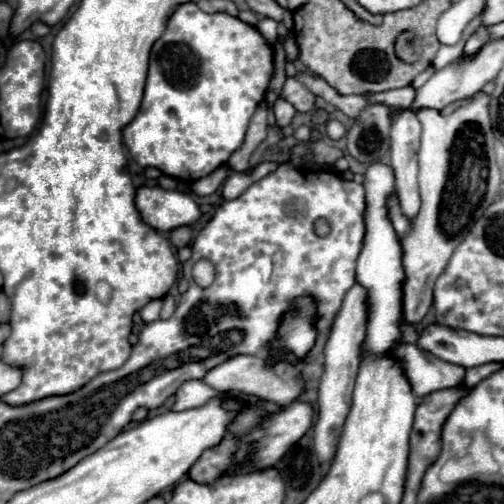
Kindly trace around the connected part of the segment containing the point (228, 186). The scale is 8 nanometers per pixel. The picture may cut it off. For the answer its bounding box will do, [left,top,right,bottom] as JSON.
[222,172,252,200]

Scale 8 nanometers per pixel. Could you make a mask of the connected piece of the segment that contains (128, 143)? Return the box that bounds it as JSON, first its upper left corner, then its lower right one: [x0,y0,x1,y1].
[122,2,274,184]

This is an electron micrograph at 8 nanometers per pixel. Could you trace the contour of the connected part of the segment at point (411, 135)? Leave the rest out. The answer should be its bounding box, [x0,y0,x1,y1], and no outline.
[390,110,420,218]

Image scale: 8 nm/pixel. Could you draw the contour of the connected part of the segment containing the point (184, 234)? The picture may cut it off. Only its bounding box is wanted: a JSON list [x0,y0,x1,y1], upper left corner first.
[170,226,192,248]

